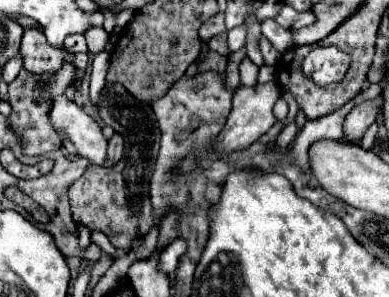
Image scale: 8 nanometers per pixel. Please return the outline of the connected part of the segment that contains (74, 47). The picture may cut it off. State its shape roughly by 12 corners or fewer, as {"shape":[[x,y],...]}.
{"shape":[[70,35],[64,41],[68,53],[88,51],[84,35]]}

